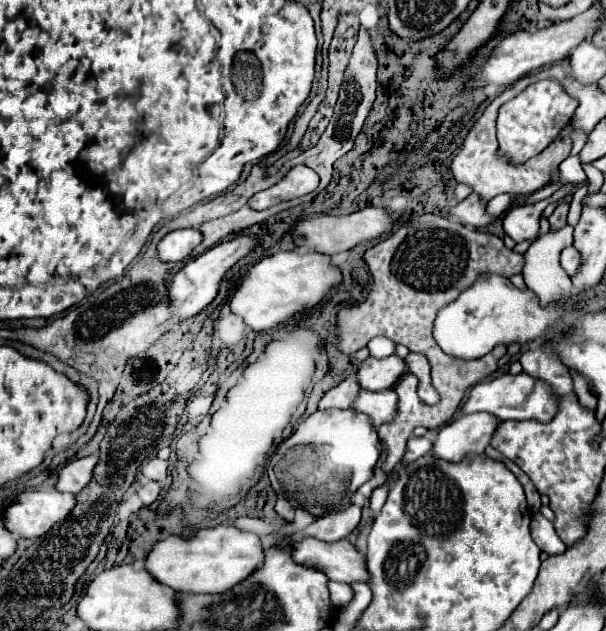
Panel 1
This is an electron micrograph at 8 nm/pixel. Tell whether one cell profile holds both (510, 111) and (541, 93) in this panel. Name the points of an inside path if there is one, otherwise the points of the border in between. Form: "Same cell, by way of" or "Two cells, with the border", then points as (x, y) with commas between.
Same cell, by way of (525, 116)

